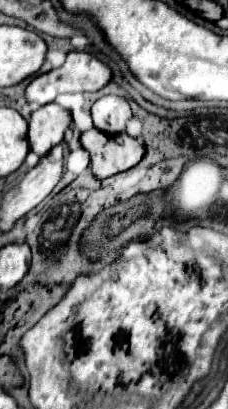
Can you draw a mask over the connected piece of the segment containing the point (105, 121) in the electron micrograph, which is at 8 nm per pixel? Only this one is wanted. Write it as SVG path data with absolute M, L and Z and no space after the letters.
M103 96L91 108L95 128L107 134L125 132L125 124L131 118L131 106L121 96Z

